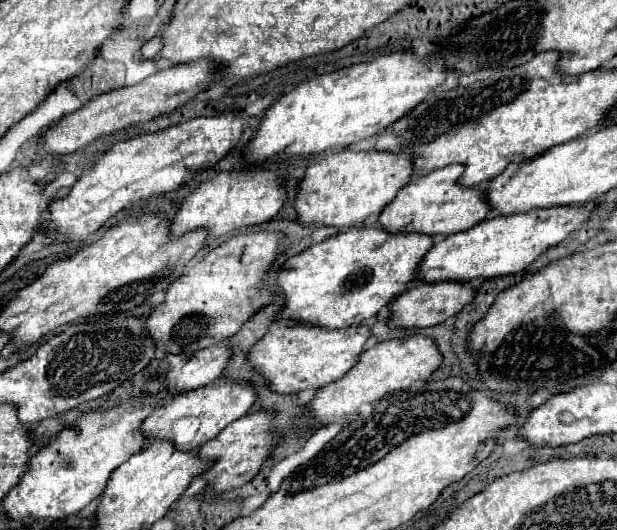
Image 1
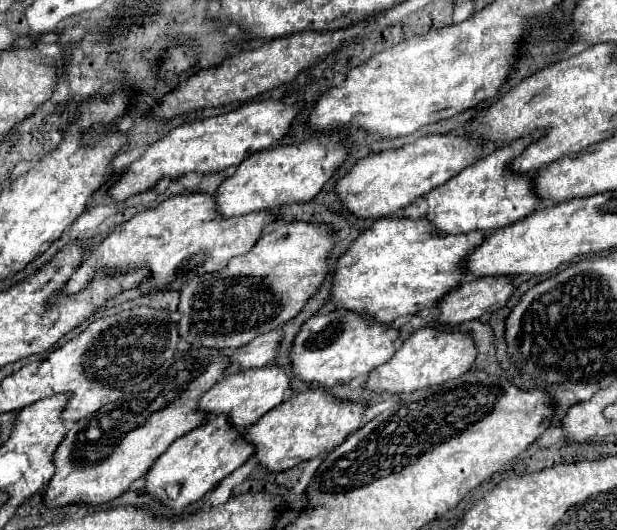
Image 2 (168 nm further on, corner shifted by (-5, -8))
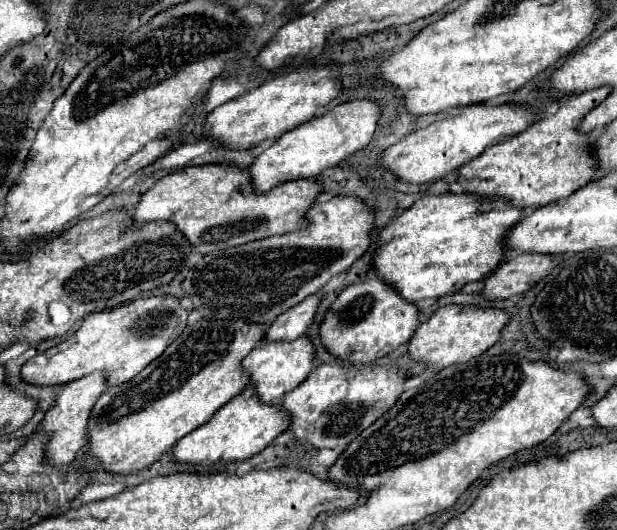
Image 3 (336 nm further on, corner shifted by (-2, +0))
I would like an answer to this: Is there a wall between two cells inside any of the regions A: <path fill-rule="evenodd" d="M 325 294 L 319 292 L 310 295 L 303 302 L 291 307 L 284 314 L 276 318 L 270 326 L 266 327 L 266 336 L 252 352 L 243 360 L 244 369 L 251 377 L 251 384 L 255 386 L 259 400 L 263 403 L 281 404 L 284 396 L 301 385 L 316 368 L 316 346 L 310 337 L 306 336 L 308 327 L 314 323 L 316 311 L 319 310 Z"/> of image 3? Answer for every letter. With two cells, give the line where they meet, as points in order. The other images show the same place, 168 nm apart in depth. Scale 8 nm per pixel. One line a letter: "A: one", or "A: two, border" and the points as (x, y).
A: two, border (305, 334), (289, 340), (263, 342)

